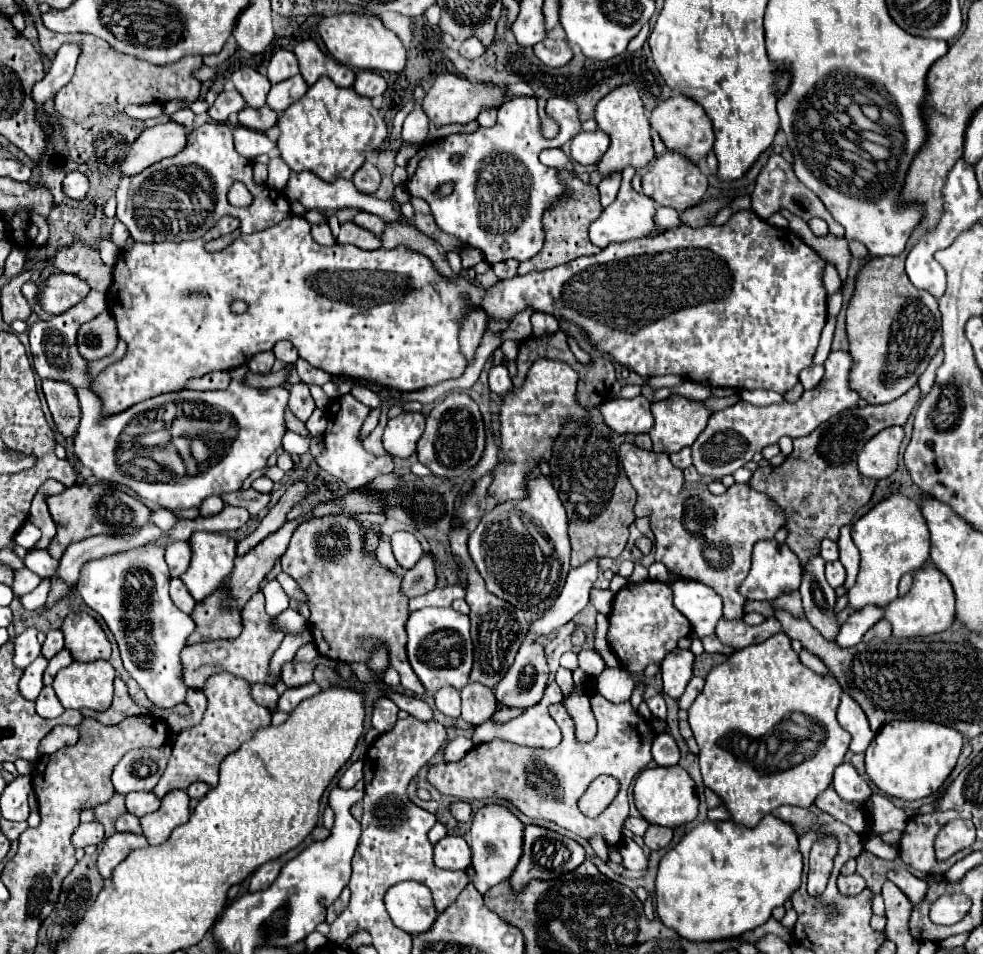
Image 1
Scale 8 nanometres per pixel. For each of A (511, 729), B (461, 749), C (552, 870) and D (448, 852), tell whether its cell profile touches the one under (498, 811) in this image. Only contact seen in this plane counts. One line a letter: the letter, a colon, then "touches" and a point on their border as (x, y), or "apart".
A: apart
B: apart
C: touches (521, 853)
D: touches (471, 853)

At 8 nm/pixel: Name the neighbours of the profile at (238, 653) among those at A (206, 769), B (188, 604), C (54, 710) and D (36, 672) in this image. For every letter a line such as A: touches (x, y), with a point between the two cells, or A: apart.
A: touches (228, 673)
B: apart
C: apart
D: apart

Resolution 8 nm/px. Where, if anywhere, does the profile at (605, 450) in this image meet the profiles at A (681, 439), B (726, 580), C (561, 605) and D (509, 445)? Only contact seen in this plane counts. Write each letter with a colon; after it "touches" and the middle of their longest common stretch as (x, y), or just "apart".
A: touches (650, 439)
B: touches (626, 473)
C: touches (584, 563)
D: touches (560, 430)

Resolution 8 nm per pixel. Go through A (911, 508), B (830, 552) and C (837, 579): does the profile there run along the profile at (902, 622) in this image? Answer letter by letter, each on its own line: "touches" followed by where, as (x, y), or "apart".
A: touches (886, 605)
B: apart
C: apart

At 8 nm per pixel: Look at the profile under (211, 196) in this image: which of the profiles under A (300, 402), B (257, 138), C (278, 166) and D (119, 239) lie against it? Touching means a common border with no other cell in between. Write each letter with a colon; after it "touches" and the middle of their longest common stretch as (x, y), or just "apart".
A: apart
B: touches (236, 150)
C: touches (273, 187)
D: touches (124, 225)

